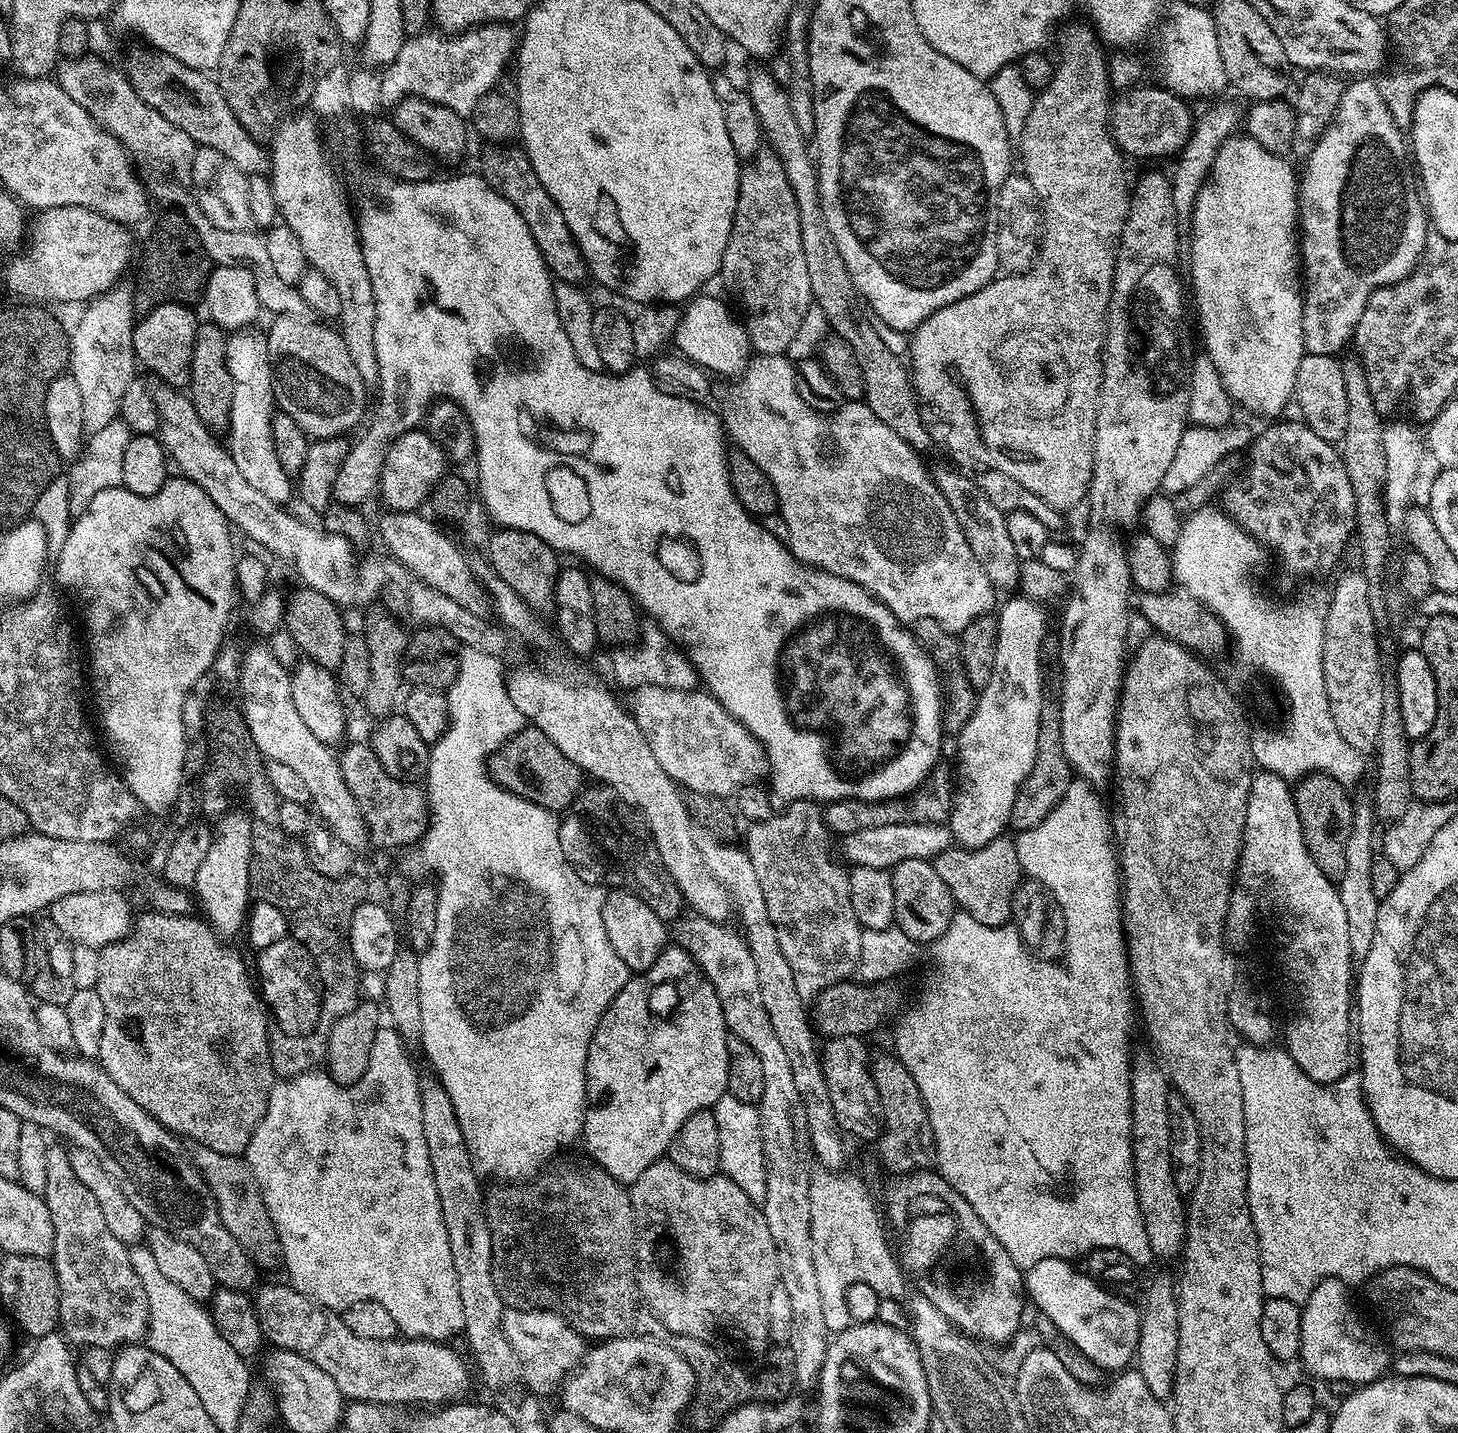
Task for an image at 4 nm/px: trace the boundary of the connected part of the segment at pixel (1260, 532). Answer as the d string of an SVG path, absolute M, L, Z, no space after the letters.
M1281 419L1279 422L1272 422L1264 433L1257 435L1253 439L1246 452L1246 463L1243 465L1243 471L1231 482L1224 485L1222 489L1222 507L1228 516L1239 528L1244 528L1251 534L1256 541L1264 545L1269 553L1277 552L1280 555L1280 568L1288 576L1324 576L1327 572L1335 573L1337 571L1336 563L1340 560L1340 555L1344 552L1344 547L1348 544L1348 539L1353 539L1356 530L1356 507L1354 506L1354 490L1350 487L1350 478L1346 475L1346 466L1344 459L1340 456L1340 449L1336 444L1326 442L1310 430L1310 426L1301 422L1299 419L1293 420Z

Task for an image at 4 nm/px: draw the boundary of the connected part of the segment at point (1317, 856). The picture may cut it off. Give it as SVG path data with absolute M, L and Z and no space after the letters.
M1321 772L1301 776L1299 780L1295 781L1292 790L1294 806L1298 810L1298 818L1302 822L1302 838L1306 838L1306 850L1310 850L1310 858L1314 858L1318 870L1322 870L1322 874L1326 874L1334 882L1339 882L1342 874L1346 874L1346 838L1350 838L1354 807L1354 800L1348 797L1348 792L1349 789L1345 785L1330 778L1330 774Z

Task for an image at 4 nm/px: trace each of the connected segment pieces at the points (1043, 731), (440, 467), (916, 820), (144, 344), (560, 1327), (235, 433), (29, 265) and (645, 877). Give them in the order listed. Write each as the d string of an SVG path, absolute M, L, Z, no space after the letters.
M1045 703L1042 718L1038 726L1038 754L1034 758L1034 766L1026 778L1026 782L1018 790L1018 798L1014 798L1014 810L1010 810L1008 823L1013 833L1025 832L1042 822L1054 806L1066 794L1066 790L1074 783L1072 767L1068 765L1066 754L1062 750L1062 734L1060 733L1060 714L1057 705Z
M413 430L402 434L402 438L395 440L386 454L386 462L382 466L382 478L378 489L379 499L384 499L388 503L385 505L393 512L415 512L421 507L419 504L423 500L425 503L431 497L437 482L446 475L447 468L444 467L449 467L449 464L450 461L438 446L438 442L434 442L434 438L428 435L427 431Z
M941 762L932 773L906 796L896 800L834 800L823 805L824 821L836 834L858 830L871 830L873 826L898 826L899 824L947 824L952 813L954 772L947 763Z
M163 304L139 317L132 330L132 349L141 369L149 368L165 385L177 390L188 383L198 319L187 304Z
M505 1307L502 1330L506 1334L506 1342L510 1342L510 1350L514 1350L514 1358L518 1358L523 1387L541 1398L547 1398L552 1391L553 1395L584 1359L585 1337L557 1313L544 1309L520 1310Z
M233 331L226 342L226 366L235 382L234 402L230 402L230 418L226 429L228 455L234 458L238 471L254 490L266 494L270 502L284 506L294 496L294 480L282 470L278 453L274 451L272 418L278 409L272 385L272 363L268 353L268 337L263 331Z
M54 206L53 208L45 208L35 213L36 221L31 221L30 227L26 232L26 247L8 264L8 269L4 272L4 280L8 283L8 288L16 296L21 296L19 299L24 302L39 302L44 306L53 306L52 304L76 304L79 300L83 302L91 302L96 299L102 292L108 292L111 288L115 288L121 283L124 271L128 268L128 263L132 260L132 236L125 225L119 224L116 220L106 218L102 214L98 214L89 208L82 206Z
M601 783L592 787L596 788L585 787L576 797L574 805L574 813L584 824L561 827L560 845L564 857L586 883L609 889L625 888L642 898L642 902L646 902L658 918L666 922L679 920L686 908L684 895L666 870L643 815L614 789Z

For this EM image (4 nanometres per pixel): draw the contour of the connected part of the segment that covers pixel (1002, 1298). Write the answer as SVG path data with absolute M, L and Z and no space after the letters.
M939 1171L906 1172L893 1175L891 1179L884 1192L882 1208L884 1212L888 1211L886 1220L888 1224L892 1223L890 1232L892 1236L896 1235L894 1244L903 1271L910 1274L912 1280L916 1279L920 1287L917 1288L919 1295L934 1302L934 1306L938 1306L938 1310L942 1310L942 1314L946 1314L946 1318L950 1318L950 1322L965 1336L971 1336L973 1340L985 1345L1007 1345L1022 1328L1020 1315L1026 1305L1022 1269L1010 1258L1010 1254L1006 1254L1002 1242L990 1234L986 1222L974 1214L974 1206L970 1206L970 1202L966 1202L966 1198L962 1198L954 1186L946 1183Z

